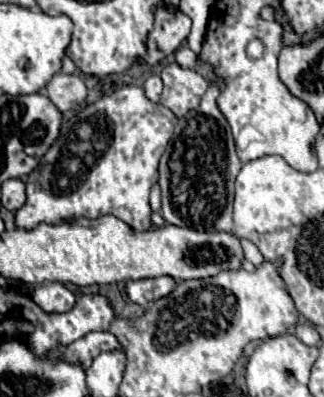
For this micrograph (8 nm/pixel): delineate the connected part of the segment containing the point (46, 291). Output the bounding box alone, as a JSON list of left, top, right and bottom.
[33,283,75,313]

